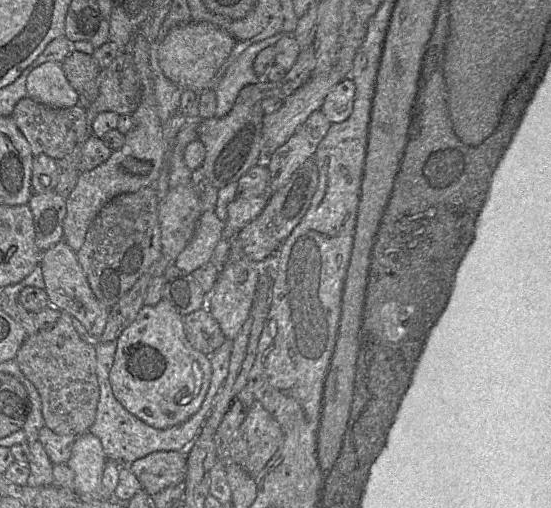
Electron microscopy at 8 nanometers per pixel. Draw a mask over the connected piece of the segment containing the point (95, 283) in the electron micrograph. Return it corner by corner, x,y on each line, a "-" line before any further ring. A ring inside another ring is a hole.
154,186
144,187
136,192
123,193
109,200
92,222
84,244
77,251
77,256
93,294
103,305
113,307
137,279
162,257
159,197

